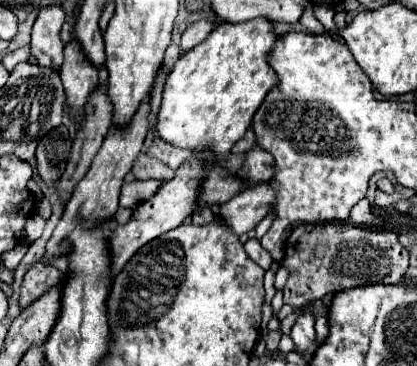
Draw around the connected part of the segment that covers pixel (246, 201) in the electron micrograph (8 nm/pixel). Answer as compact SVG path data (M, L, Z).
M269 181L257 183L257 187L247 187L231 201L221 205L221 217L227 225L237 233L243 235L257 227L257 223L273 209L277 201L277 191Z

